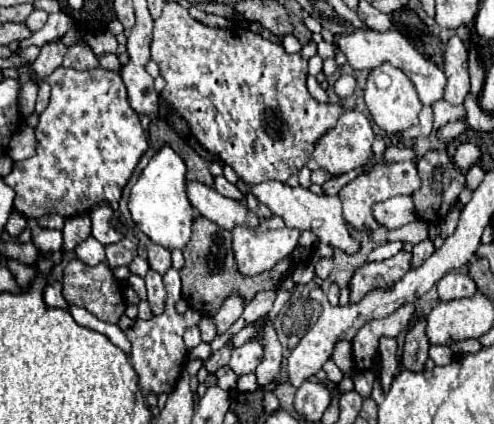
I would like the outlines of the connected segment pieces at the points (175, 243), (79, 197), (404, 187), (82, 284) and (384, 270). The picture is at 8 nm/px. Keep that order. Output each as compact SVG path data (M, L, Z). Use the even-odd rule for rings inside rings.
M168 145L162 147L150 159L148 167L142 171L138 183L132 187L128 207L132 213L132 221L154 243L158 243L170 251L186 247L186 243L192 235L194 209L186 195L186 165Z
M58 67L52 75L48 75L46 83L52 87L52 97L44 113L40 113L36 125L36 155L14 163L10 175L4 177L4 183L8 183L16 193L14 209L30 219L44 215L64 215L64 219L70 219L76 215L86 215L102 203L118 201L136 163L148 149L148 137L140 125L138 113L126 99L122 77L116 71L102 67L90 71Z
M400 161L400 163L376 163L370 171L354 177L350 183L346 183L340 189L340 199L344 203L344 221L348 225L352 225L354 229L360 231L368 231L368 229L378 229L378 221L372 215L372 207L376 203L382 203L394 195L412 195L416 189L420 187L420 177L416 171L416 163L414 161Z
M74 259L68 263L68 267L64 269L64 299L68 301L68 305L76 305L76 307L84 307L88 309L92 315L96 315L98 319L106 321L106 323L116 323L118 317L124 313L122 305L122 295L118 291L118 283L110 271L110 267L106 263L100 263L96 267L88 267L84 265L80 259Z
M400 251L398 255L384 259L380 263L364 263L360 265L350 279L350 303L358 303L374 289L394 287L408 271L410 271L412 255L408 251Z

